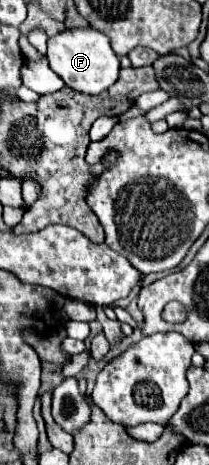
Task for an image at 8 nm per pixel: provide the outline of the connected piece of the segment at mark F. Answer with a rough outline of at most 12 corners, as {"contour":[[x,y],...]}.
{"contour":[[99,30],[49,38],[51,70],[81,94],[117,82],[119,58]]}

